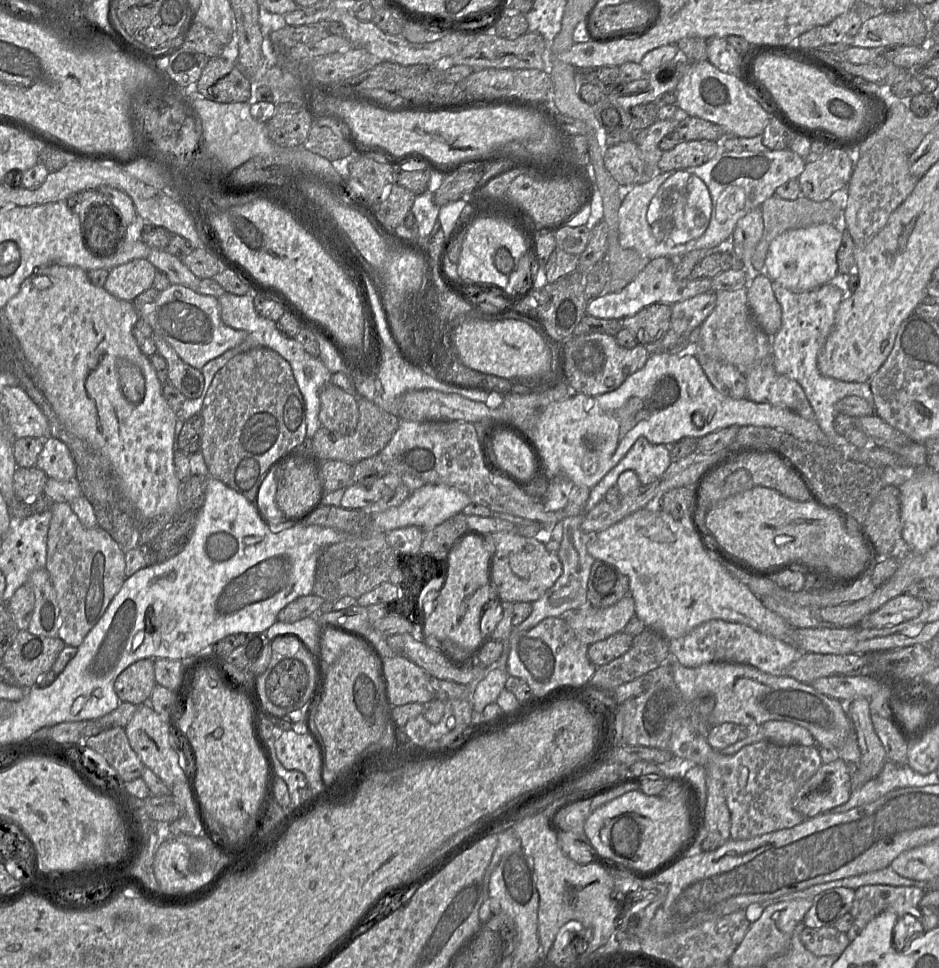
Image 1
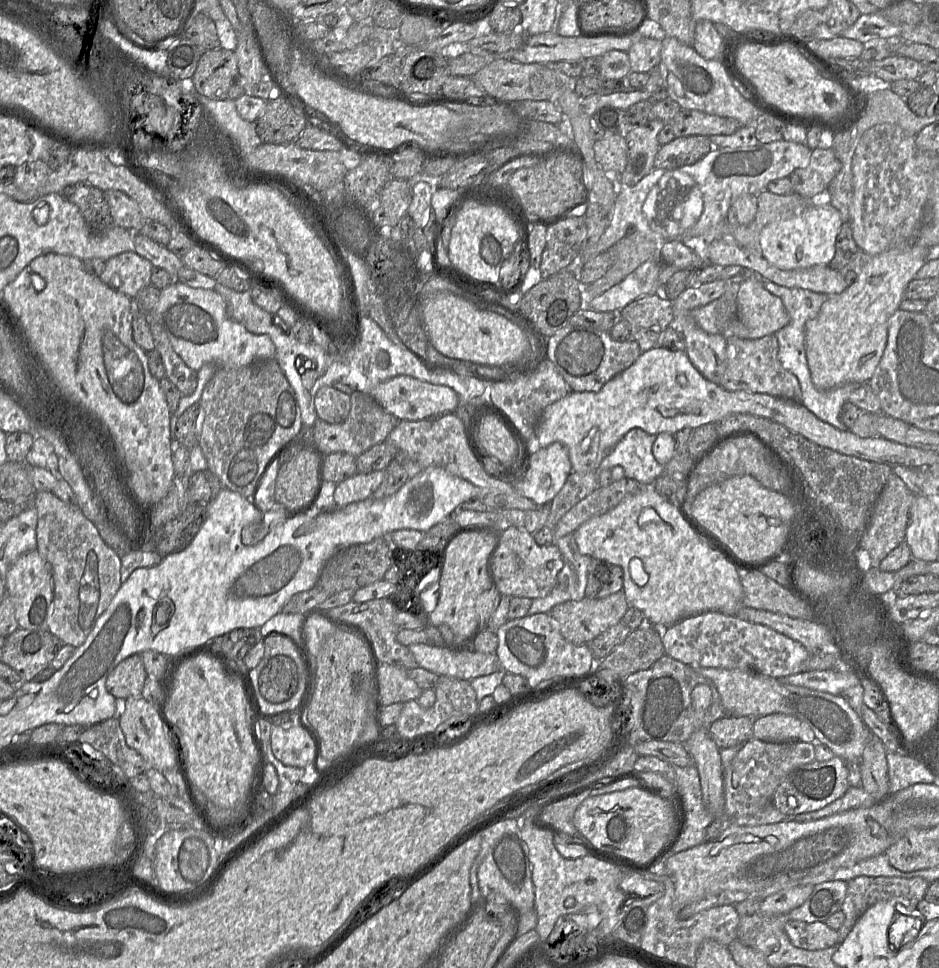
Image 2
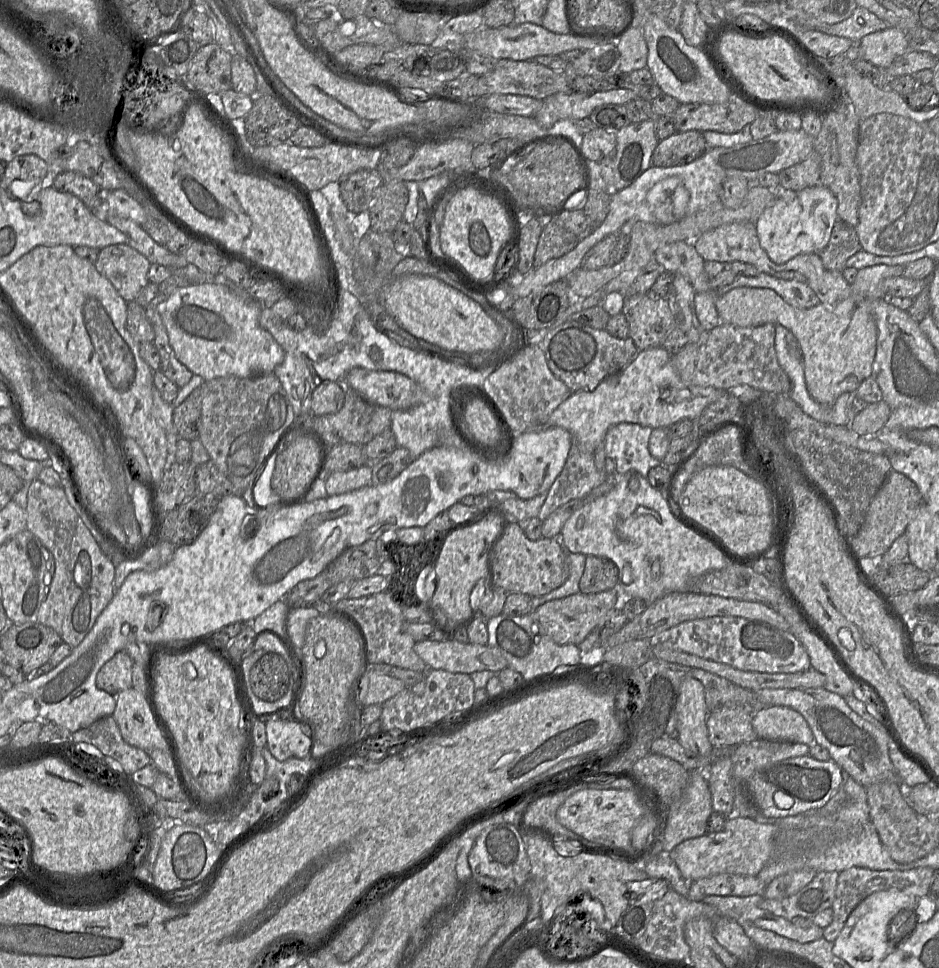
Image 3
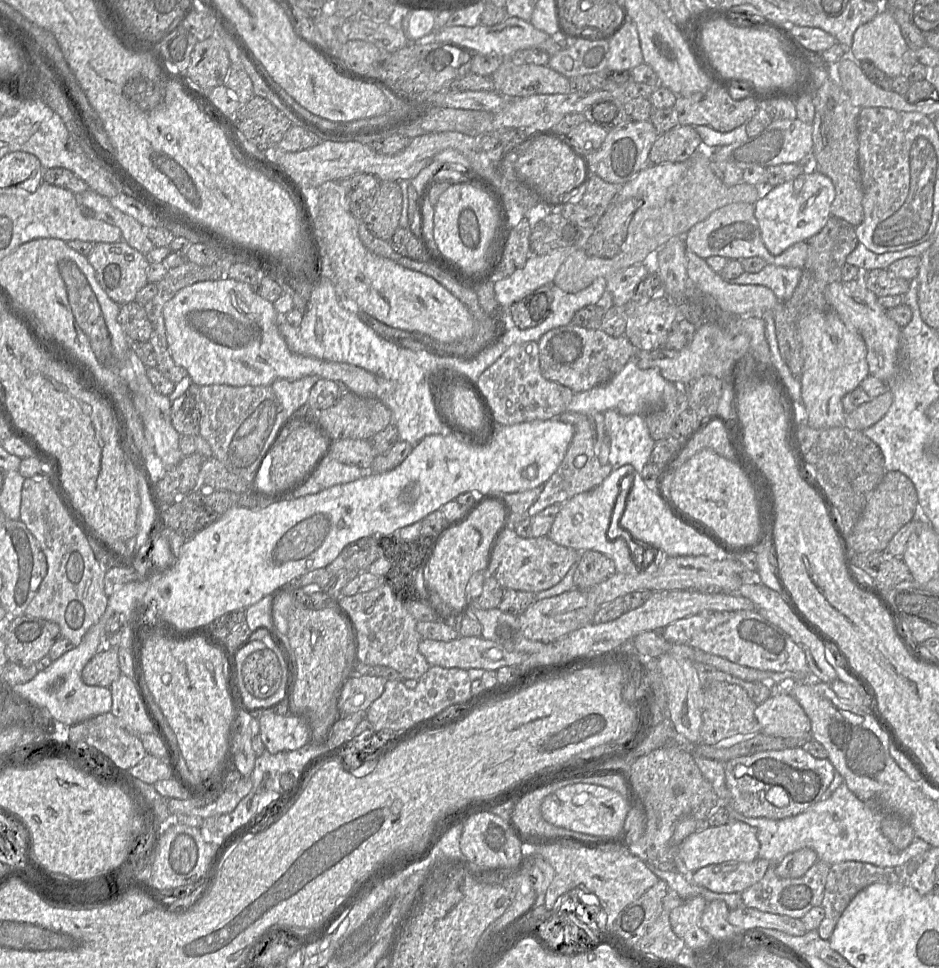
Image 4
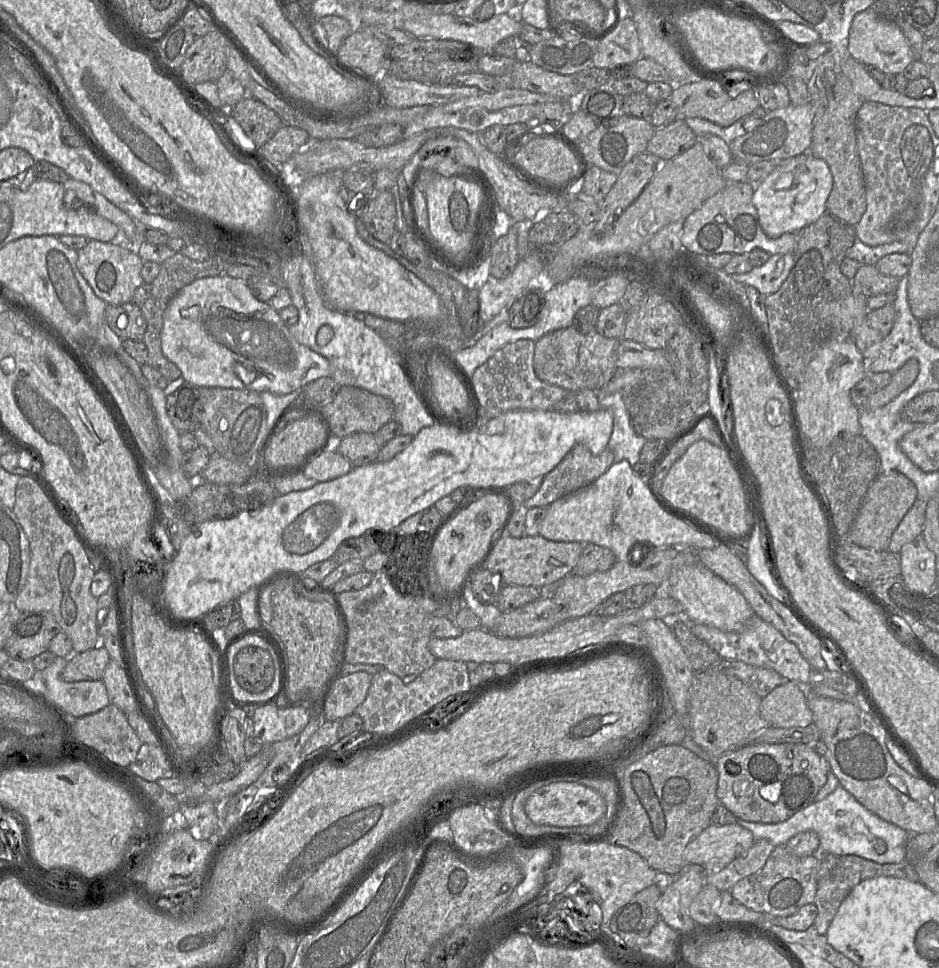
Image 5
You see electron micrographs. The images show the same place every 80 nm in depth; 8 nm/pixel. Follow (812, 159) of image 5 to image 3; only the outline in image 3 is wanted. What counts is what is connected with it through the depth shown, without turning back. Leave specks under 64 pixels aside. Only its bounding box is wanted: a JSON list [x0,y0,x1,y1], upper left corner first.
[756,185,839,264]

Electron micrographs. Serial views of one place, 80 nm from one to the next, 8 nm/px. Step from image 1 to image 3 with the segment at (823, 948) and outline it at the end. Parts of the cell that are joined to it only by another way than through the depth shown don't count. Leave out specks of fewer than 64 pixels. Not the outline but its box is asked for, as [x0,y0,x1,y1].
[753,916,823,943]

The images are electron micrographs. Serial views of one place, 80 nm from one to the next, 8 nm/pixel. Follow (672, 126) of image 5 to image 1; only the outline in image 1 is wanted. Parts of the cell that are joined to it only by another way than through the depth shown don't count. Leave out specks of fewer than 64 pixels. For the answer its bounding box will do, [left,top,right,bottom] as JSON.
[657,140,718,172]

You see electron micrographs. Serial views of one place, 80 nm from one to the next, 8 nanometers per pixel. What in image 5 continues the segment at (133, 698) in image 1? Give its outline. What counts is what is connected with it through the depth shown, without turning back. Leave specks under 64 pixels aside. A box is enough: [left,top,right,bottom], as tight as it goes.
[61,645,109,682]

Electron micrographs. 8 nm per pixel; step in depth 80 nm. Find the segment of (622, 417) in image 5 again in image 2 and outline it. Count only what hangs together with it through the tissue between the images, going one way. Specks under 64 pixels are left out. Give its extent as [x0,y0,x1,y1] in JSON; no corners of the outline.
[597,428,666,485]

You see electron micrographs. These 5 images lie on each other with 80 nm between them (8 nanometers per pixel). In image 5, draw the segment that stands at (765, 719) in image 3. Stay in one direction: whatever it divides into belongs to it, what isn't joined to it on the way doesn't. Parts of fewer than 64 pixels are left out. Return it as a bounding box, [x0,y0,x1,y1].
[760,681,813,727]

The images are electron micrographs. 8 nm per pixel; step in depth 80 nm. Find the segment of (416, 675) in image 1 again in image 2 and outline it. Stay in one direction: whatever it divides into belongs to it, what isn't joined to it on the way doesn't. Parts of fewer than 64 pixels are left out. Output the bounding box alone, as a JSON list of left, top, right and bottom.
[376,663,423,706]

